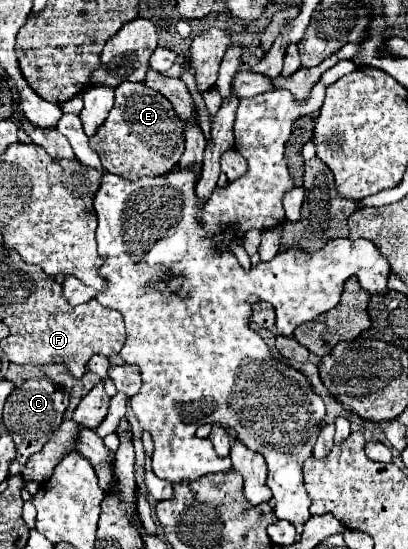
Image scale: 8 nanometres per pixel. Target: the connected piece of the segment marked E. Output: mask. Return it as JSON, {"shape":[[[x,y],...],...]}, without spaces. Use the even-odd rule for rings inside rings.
{"shape":[[[122,82],[116,88],[114,108],[110,110],[106,124],[102,124],[96,136],[90,138],[90,146],[100,156],[104,170],[110,174],[116,174],[128,180],[138,180],[142,176],[160,176],[160,174],[166,174],[178,168],[180,156],[184,154],[184,120],[180,120],[172,104],[160,92],[140,82]]]}

